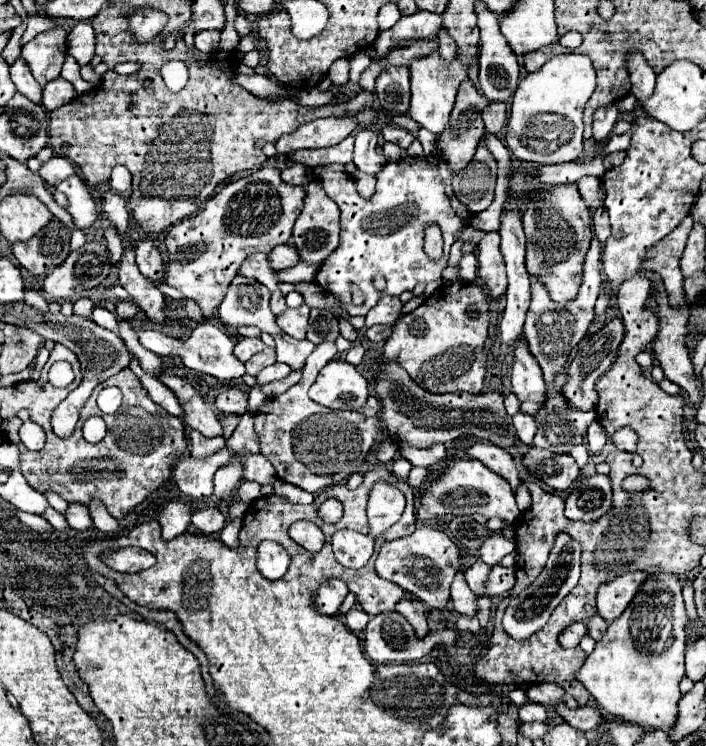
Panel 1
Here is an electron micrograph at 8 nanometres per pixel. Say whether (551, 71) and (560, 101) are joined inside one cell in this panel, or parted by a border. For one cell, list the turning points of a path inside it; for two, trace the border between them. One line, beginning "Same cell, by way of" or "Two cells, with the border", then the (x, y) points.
Same cell, by way of (553, 85)

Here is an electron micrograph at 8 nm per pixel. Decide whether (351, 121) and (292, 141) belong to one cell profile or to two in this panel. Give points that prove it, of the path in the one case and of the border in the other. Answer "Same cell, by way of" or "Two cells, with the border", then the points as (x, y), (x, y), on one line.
Same cell, by way of (339, 132)

